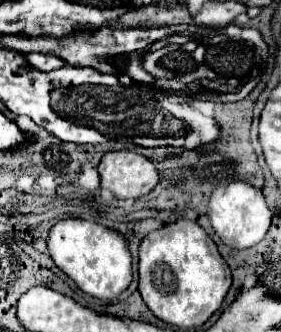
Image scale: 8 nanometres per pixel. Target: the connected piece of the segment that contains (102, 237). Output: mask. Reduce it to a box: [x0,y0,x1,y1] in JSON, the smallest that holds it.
[47,219,133,299]

